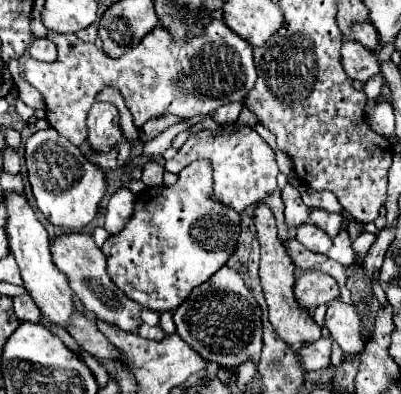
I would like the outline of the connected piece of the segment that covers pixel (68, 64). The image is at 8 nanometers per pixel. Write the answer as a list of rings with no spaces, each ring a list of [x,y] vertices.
[[[212,20],[202,36],[188,42],[174,42],[158,24],[122,58],[106,56],[94,44],[80,42],[76,34],[50,32],[48,38],[58,46],[56,62],[48,64],[28,58],[24,62],[24,74],[44,96],[50,126],[76,146],[88,138],[86,118],[94,104],[94,96],[104,86],[114,86],[122,92],[136,128],[142,128],[144,122],[154,116],[176,114],[180,118],[192,118],[198,114],[212,114],[230,102],[244,102],[256,82],[254,48],[238,38],[222,20]]]

